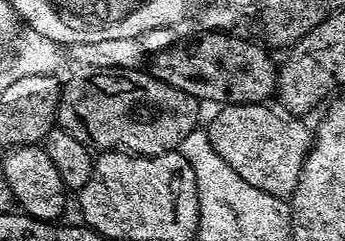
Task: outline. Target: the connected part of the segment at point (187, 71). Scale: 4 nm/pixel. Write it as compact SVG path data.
M197 32L197 37L164 49L152 61L153 77L186 91L197 102L217 101L217 106L232 104L258 104L267 102L268 96L278 89L278 65L272 62L267 48L259 49L255 40L232 37L229 33Z

